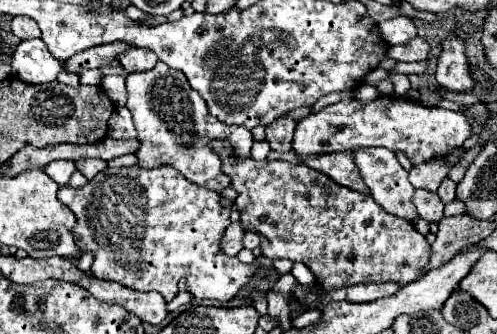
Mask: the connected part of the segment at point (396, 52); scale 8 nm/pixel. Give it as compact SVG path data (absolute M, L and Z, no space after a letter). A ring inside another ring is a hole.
M414 37L408 43L402 45L390 45L388 47L388 57L396 61L424 61L428 57L428 43L422 37Z

